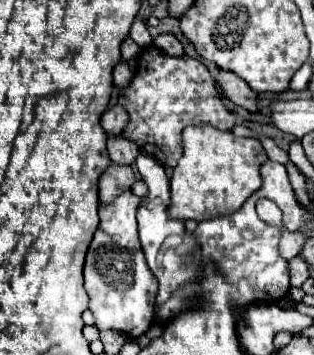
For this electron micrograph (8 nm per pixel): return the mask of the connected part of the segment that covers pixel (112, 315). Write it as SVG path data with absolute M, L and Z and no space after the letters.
M126 190L110 204L100 204L100 226L88 248L84 264L84 288L90 296L90 310L94 314L96 328L124 332L130 338L138 338L148 330L154 318L154 292L158 292L158 282L154 280L138 244L138 200L138 196Z

